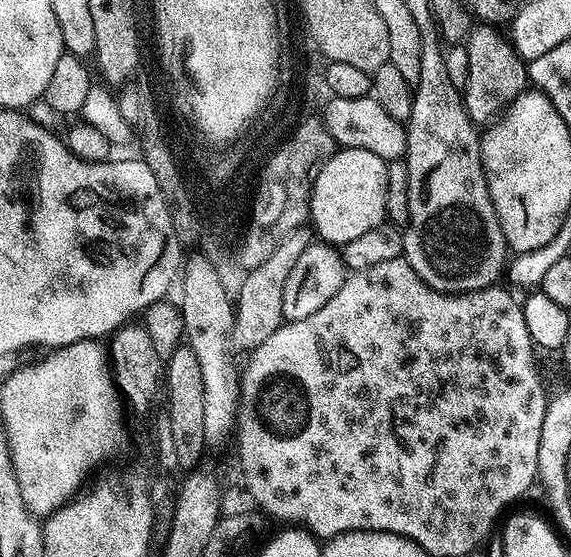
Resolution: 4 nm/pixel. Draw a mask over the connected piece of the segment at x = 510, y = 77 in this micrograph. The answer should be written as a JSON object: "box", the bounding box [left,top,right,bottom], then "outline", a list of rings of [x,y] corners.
{"box":[464,25,528,125],"outline":[[[474,25],[464,40],[464,46],[468,49],[468,81],[464,88],[464,98],[468,117],[475,125],[493,124],[513,104],[515,97],[528,87],[527,64],[515,53],[503,32],[501,35],[498,31],[501,30],[494,25]]]}

